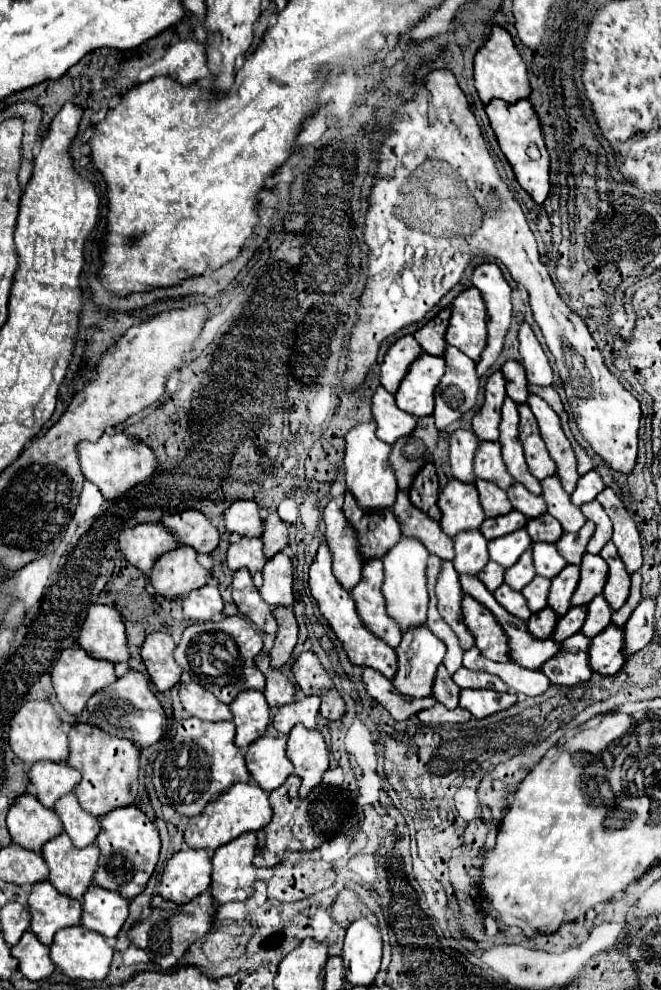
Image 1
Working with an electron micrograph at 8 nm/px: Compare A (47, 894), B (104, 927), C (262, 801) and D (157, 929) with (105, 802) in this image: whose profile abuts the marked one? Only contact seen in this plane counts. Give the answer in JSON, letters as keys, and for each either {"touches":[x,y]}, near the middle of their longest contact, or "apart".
{"A":"apart","B":"apart","C":"apart","D":"apart"}

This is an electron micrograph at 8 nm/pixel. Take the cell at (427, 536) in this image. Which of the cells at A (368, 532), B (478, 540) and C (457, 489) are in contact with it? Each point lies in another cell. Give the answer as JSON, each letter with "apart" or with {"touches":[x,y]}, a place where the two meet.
{"A":{"touches":[397,519]},"B":{"touches":[453,549]},"C":{"touches":[444,531]}}

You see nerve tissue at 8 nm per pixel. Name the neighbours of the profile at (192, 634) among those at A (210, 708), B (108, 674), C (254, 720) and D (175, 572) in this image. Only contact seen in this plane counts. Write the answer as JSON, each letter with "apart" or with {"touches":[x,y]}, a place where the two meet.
{"A":{"touches":[210,692]},"B":"apart","C":{"touches":[244,690]},"D":"apart"}

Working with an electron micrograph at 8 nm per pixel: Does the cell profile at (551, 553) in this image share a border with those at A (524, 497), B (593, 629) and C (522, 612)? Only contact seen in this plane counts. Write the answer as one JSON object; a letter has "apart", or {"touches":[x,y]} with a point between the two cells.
{"A":"apart","B":"apart","C":"apart"}

